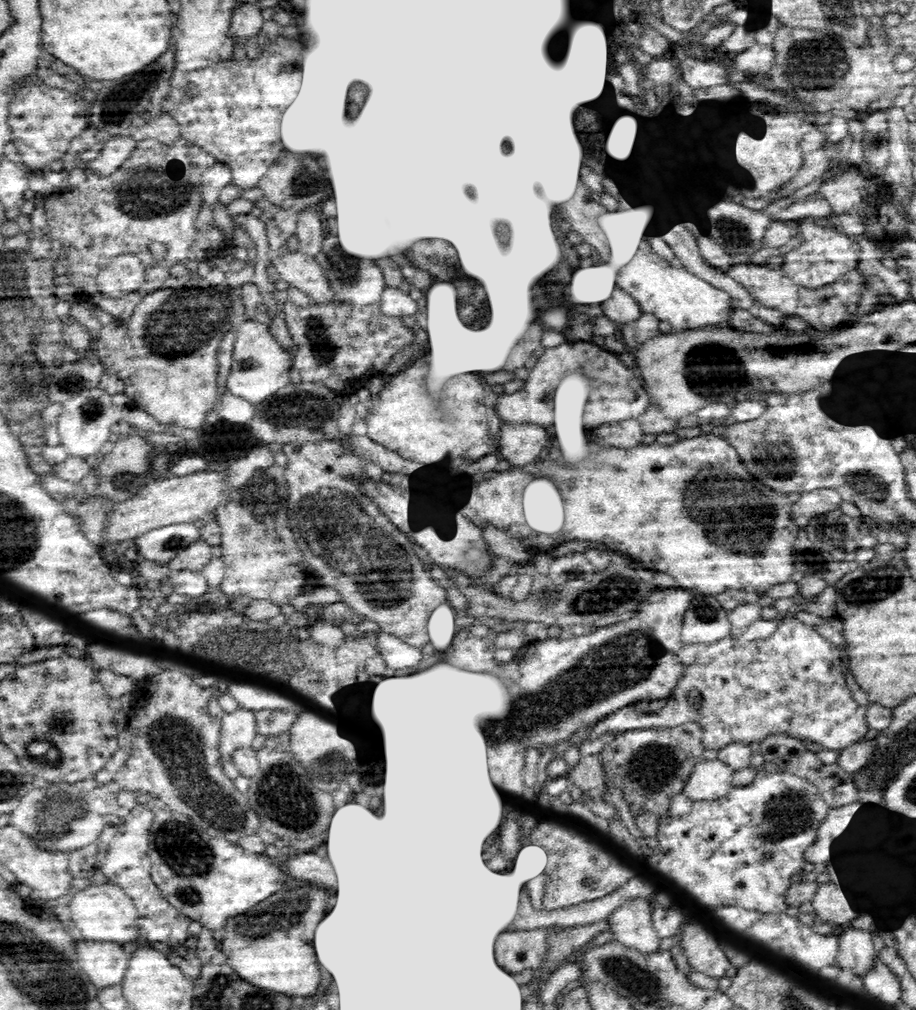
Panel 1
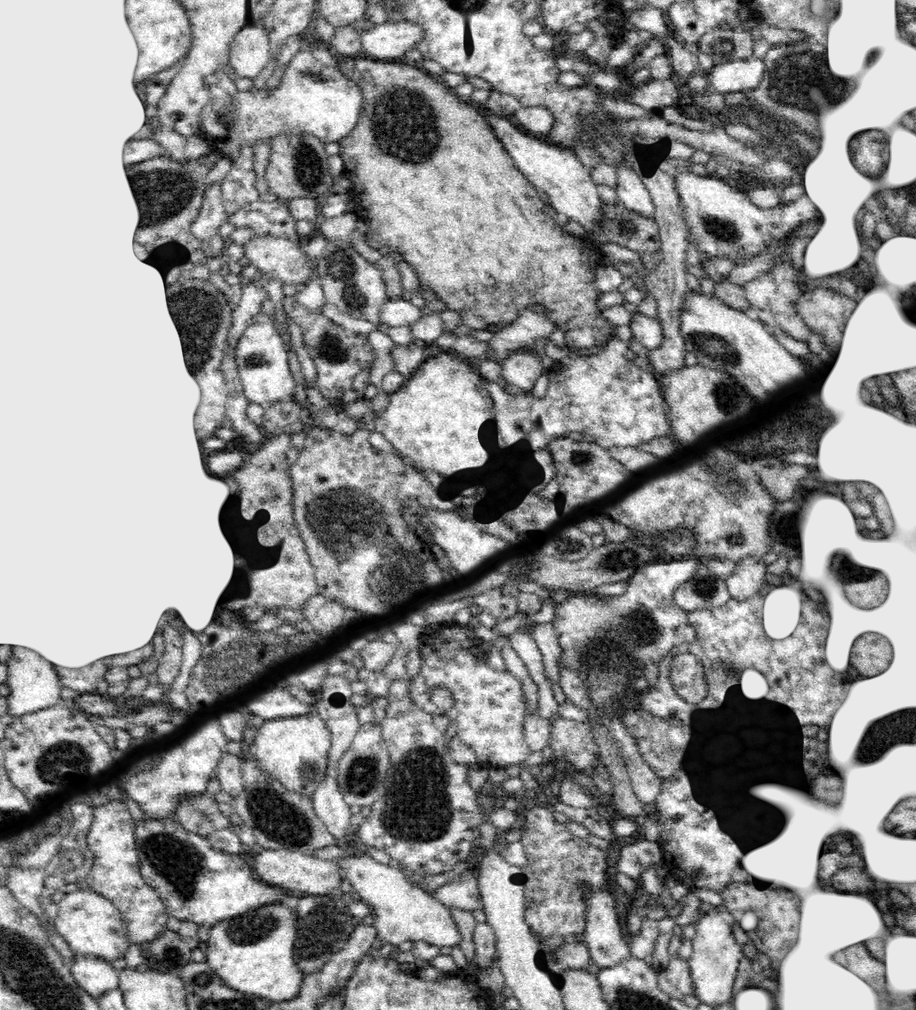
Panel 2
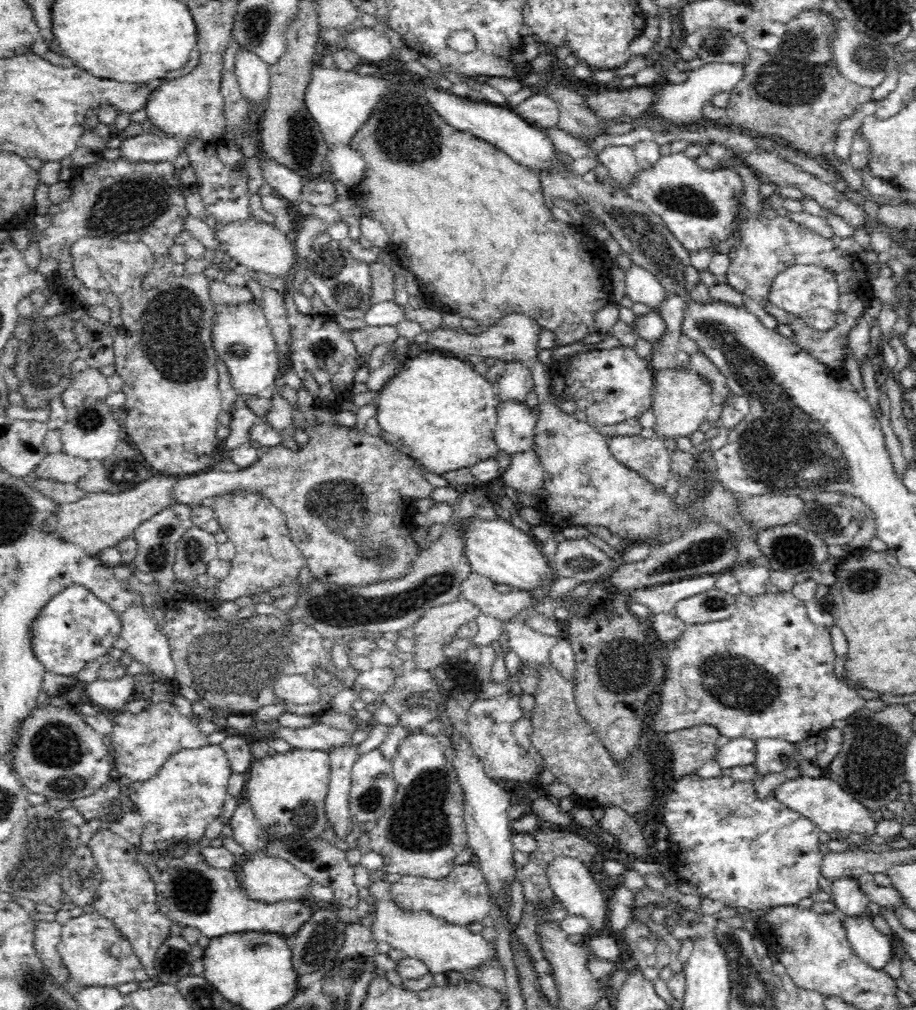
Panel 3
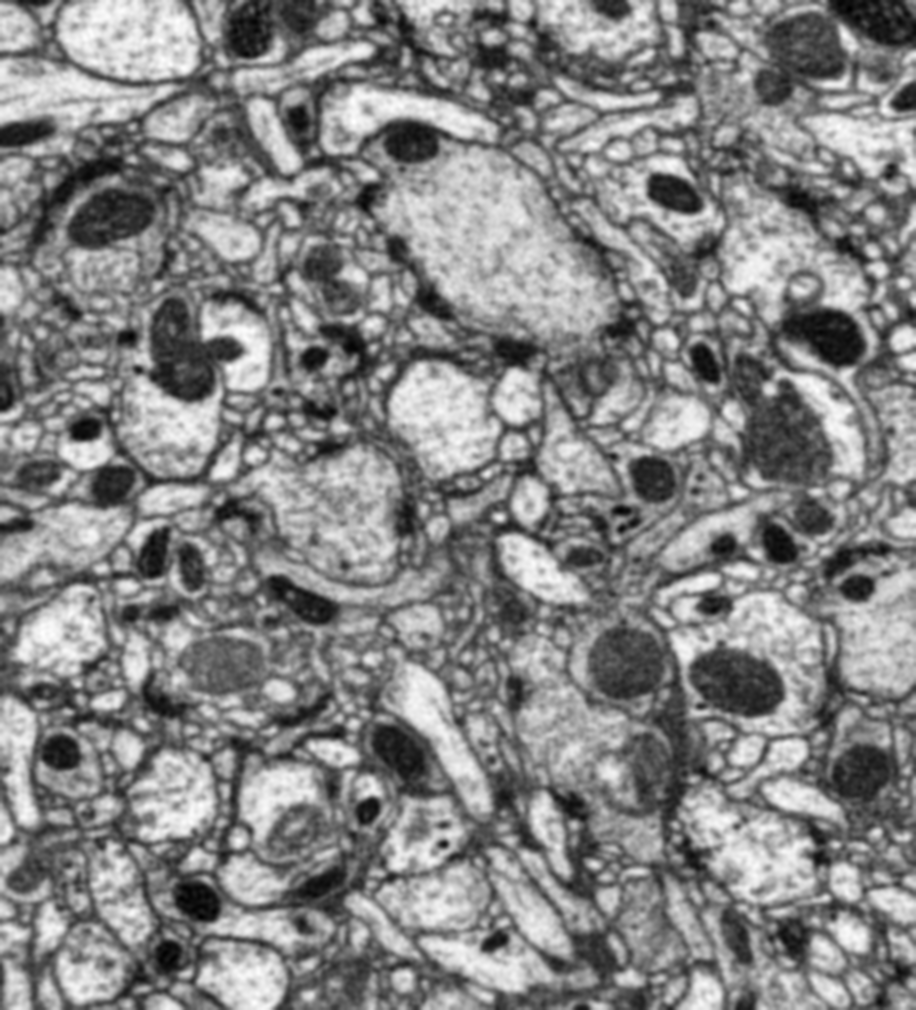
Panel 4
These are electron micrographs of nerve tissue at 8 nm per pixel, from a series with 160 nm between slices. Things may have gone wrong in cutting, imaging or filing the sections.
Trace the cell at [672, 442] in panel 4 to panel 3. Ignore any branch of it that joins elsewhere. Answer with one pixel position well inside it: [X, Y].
[681, 397]

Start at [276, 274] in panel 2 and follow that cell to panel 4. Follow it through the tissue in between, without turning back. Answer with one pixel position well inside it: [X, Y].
[235, 241]

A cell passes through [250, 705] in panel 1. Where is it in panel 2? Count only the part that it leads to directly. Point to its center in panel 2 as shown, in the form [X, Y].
[266, 703]

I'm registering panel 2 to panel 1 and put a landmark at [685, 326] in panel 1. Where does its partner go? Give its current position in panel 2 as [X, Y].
[700, 344]

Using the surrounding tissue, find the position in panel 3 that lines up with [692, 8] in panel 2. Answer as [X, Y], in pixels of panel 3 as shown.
[689, 3]

